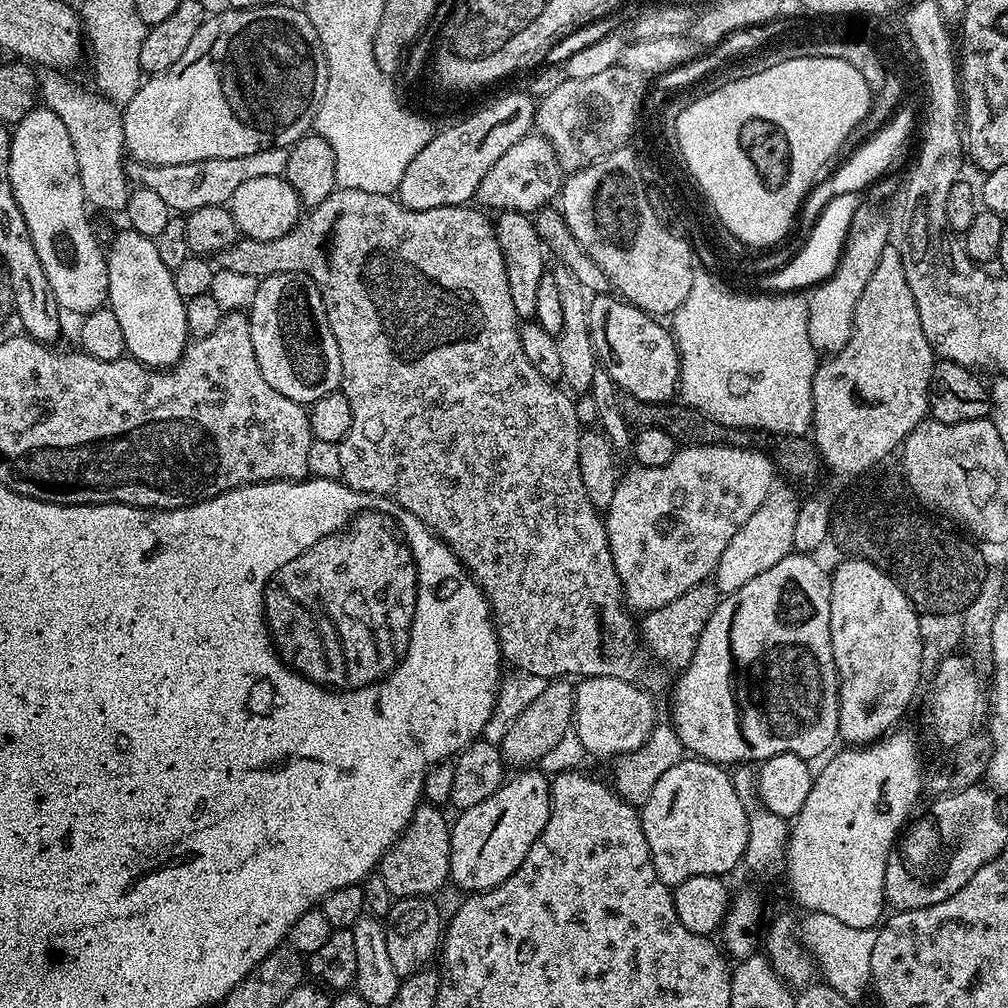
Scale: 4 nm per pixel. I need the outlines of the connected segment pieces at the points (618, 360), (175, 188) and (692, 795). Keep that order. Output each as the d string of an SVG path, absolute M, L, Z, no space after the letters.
M593 295L588 305L590 338L594 342L596 359L609 372L621 393L645 400L651 404L669 403L677 395L680 383L680 352L676 348L676 338L659 319L648 315L641 308L635 308L623 298L615 295Z
M267 148L258 154L246 154L242 158L210 158L202 162L186 162L178 166L158 166L132 162L127 165L129 181L141 188L156 191L166 201L166 206L176 214L187 214L202 206L227 205L228 199L249 178L274 178L283 176L286 170L288 148Z
M685 758L670 766L639 814L654 870L664 884L675 886L695 876L724 878L743 861L748 841L746 810L734 794L731 775L719 764Z

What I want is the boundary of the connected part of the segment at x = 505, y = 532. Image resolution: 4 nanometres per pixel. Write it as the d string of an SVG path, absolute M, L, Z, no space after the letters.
M337 187L330 198L326 198L326 202L297 220L292 229L282 234L282 238L237 238L234 246L222 250L214 260L222 270L231 270L233 274L250 274L257 278L273 276L276 272L301 272L318 286L326 306L326 318L342 358L339 391L343 392L346 402L350 402L350 430L339 443L342 458L340 480L356 492L385 496L387 500L393 500L398 506L410 510L414 518L421 520L447 544L469 576L484 591L488 607L492 610L501 657L507 663L509 660L513 669L541 676L546 682L557 678L609 676L639 684L649 694L667 693L670 688L669 673L655 663L648 664L649 657L642 647L637 621L632 621L633 613L626 610L624 591L614 570L614 558L610 554L605 517L601 509L595 508L590 498L586 498L586 486L582 486L582 473L578 470L578 438L582 425L576 417L573 397L563 387L542 378L542 374L538 374L538 370L526 362L526 354L522 354L520 324L514 310L514 301L510 298L510 282L506 282L502 246L498 246L493 221L487 220L479 207L472 207L455 204L434 210L410 210L392 196Z

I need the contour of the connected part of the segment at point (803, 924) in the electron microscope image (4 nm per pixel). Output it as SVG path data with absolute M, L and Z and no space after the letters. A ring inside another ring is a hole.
M808 912L805 917L805 920L801 919L798 924L800 943L812 955L823 983L838 990L838 994L842 994L846 999L859 1001L859 996L863 994L864 988L866 992L872 979L870 954L874 954L877 929L846 926L831 914L821 912Z

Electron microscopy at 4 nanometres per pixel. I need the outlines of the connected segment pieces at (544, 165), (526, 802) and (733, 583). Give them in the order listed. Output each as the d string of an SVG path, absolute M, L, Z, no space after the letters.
M529 134L522 138L522 142L510 146L510 150L490 166L489 173L478 186L475 199L481 200L479 203L485 209L535 214L557 199L561 187L562 169L550 142L539 134Z
M520 770L517 776L509 775L486 802L478 802L478 806L470 806L459 813L457 820L451 821L452 837L450 838L450 870L448 875L451 883L465 888L465 893L488 892L491 888L498 887L510 874L522 866L522 858L530 854L530 846L542 834L546 822L550 818L552 809L552 789L550 780L545 773L539 770Z
M777 483L766 494L762 501L762 506L746 518L746 526L730 538L730 546L722 550L722 558L718 562L714 573L714 583L717 593L731 594L738 591L750 578L758 578L762 570L770 570L774 562L782 562L792 551L792 539L794 538L794 522L798 518L798 495L796 496L795 487L787 483Z

